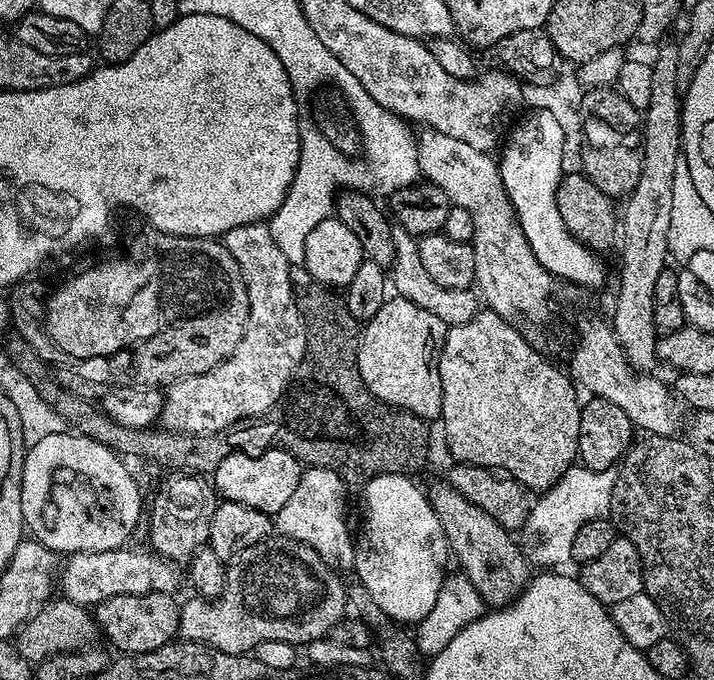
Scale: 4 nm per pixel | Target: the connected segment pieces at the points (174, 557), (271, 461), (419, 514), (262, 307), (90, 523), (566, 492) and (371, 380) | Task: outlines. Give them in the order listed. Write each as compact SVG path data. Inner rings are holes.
M172 474L160 484L152 500L152 513L148 516L148 540L151 551L163 560L187 562L199 548L205 547L210 534L210 522L218 503L213 485L200 474Z
M269 447L269 452L261 456L247 456L244 450L221 455L220 465L214 473L214 488L224 500L233 500L251 508L257 508L269 514L275 514L278 509L290 500L294 494L294 486L298 486L302 464L297 457L285 452L283 448Z
M374 476L367 481L368 484L364 488L364 529L358 532L358 539L355 541L356 546L356 562L354 565L354 573L356 572L355 579L362 587L368 591L370 598L374 601L379 608L384 611L388 616L389 621L397 622L401 620L404 624L409 626L415 625L422 618L426 618L426 614L430 614L430 610L434 607L434 602L438 598L438 590L442 586L444 577L446 575L446 569L444 569L444 563L450 560L450 549L448 546L448 540L444 537L444 531L442 526L438 522L438 514L434 514L432 509L431 499L426 495L422 489L416 485L415 479L407 476Z
M267 223L243 224L234 230L225 232L222 242L226 250L238 262L242 278L248 287L248 325L238 350L230 354L217 368L209 372L200 372L197 376L182 377L167 385L164 392L164 406L160 410L159 423L169 432L191 432L201 436L215 437L227 424L236 424L239 420L248 420L251 416L263 417L280 400L280 395L292 381L292 374L300 367L306 351L304 319L300 307L296 304L296 293L292 282L293 269L271 238Z
M65 430L51 434L24 453L22 470L22 514L25 529L57 554L105 552L123 548L140 516L140 488L117 453L96 440Z
M575 464L568 468L566 474L563 475L554 487L548 489L531 505L528 513L528 523L526 525L526 532L534 536L538 543L536 543L532 552L530 551L531 561L536 565L540 564L542 568L560 567L573 559L570 554L571 543L574 542L574 537L578 534L578 530L582 528L588 521L595 519L603 519L609 515L611 508L610 498L613 496L613 486L616 481L618 470L616 468L607 468L604 471L592 471L589 468Z
M396 296L395 298L385 299L381 304L378 314L374 314L374 318L370 318L363 325L360 334L360 349L358 350L358 370L362 382L370 390L370 394L374 394L383 404L390 404L394 408L400 408L403 412L412 412L416 416L421 416L423 420L429 422L435 421L440 416L442 410L442 378L440 377L440 351L444 345L444 335L448 333L449 325L442 322L442 318L437 318L436 315L430 314L430 310L422 310L422 306L414 306L414 302L410 302L406 298Z

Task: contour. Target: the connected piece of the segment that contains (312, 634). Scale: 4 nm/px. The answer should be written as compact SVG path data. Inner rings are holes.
M276 534L267 540L250 546L246 550L242 550L242 554L227 565L227 569L226 586L220 596L212 599L195 598L196 600L183 601L180 609L180 630L178 633L181 641L209 644L211 648L217 648L226 654L248 654L262 642L290 642L297 646L307 646L312 640L327 637L332 628L345 619L344 604L346 605L346 588L345 585L340 585L340 580L336 577L339 575L336 575L333 569L329 568L327 562L313 548L297 540L292 540L289 536Z

